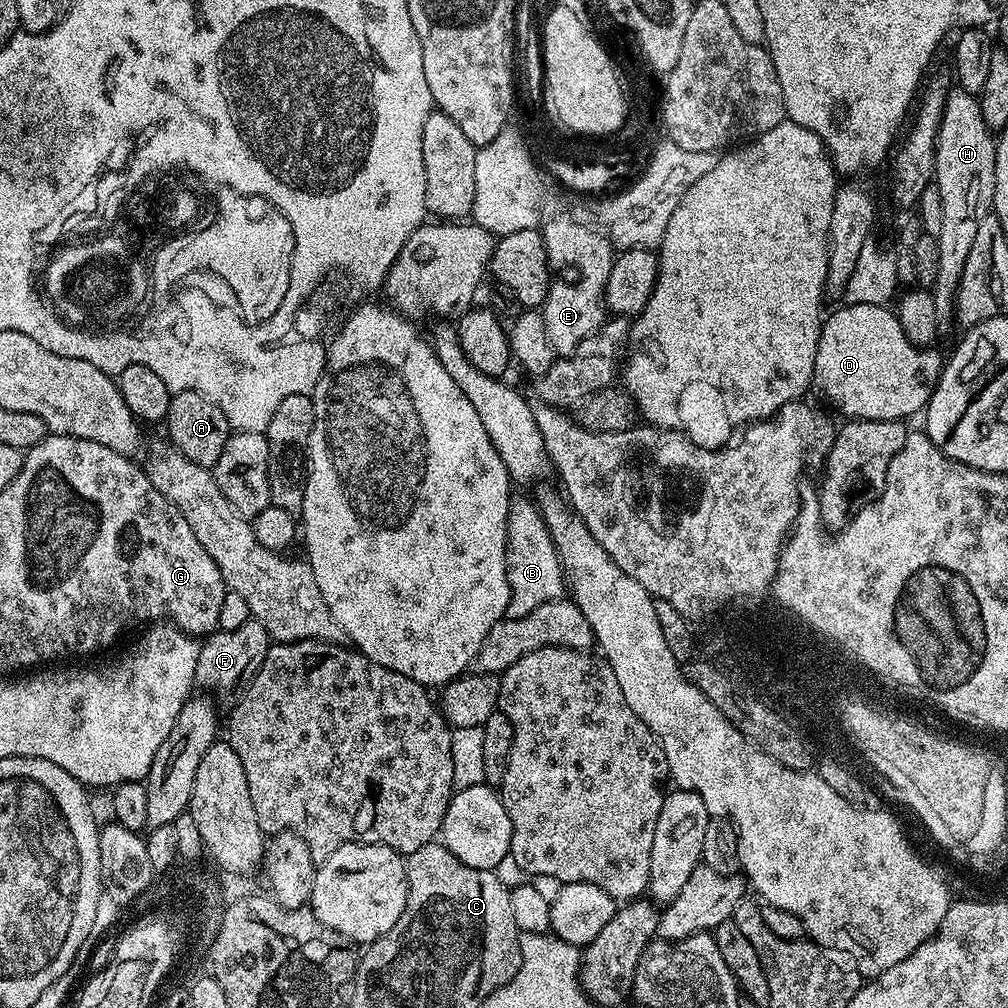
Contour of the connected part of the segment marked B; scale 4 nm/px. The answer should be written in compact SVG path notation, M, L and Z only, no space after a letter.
M513 499L508 511L506 570L512 602L508 605L507 615L512 618L526 616L546 602L561 599L566 592L564 567L560 565L560 556L556 553L544 517L541 516L539 507L531 499L528 500Z

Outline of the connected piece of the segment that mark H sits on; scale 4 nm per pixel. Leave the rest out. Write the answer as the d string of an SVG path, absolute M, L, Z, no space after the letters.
M959 86L953 87L946 98L946 110L942 110L942 122L936 139L934 173L934 186L938 190L938 198L942 198L942 230L938 230L935 237L938 242L938 274L936 281L930 285L930 291L934 298L934 310L941 321L953 319L958 282L962 278L966 258L970 255L970 246L978 234L982 218L989 216L994 208L992 199L996 193L996 142L997 137L982 118L979 99L973 93L963 92Z

